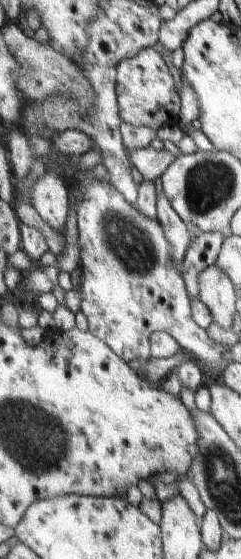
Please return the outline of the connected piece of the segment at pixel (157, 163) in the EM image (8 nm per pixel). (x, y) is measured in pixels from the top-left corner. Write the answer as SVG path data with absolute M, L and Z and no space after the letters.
M139 148L129 153L133 165L137 167L143 179L154 180L162 177L164 171L179 157L167 149Z

